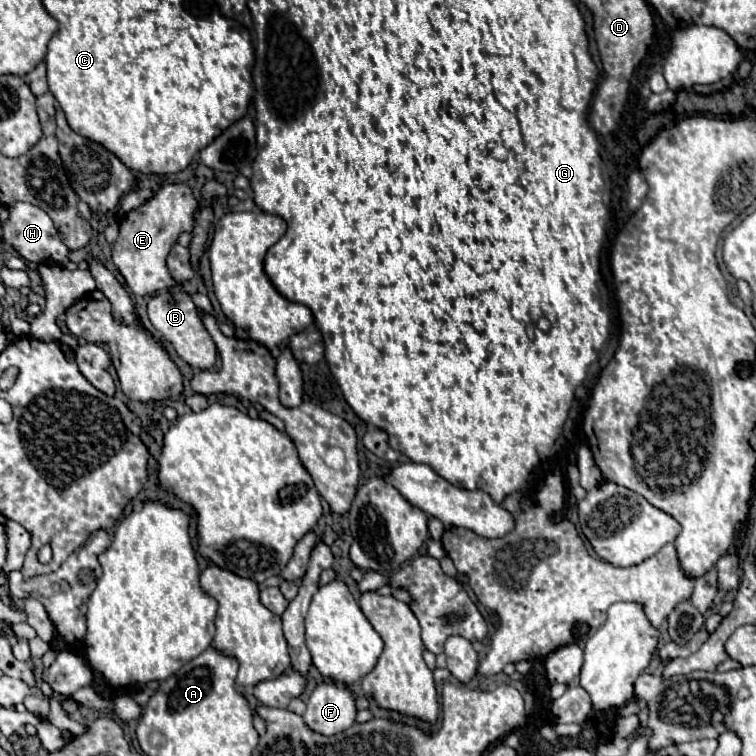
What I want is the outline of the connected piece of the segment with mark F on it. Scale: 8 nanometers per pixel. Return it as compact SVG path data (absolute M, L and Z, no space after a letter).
M322 683L312 691L302 719L314 733L342 733L356 719L354 695L348 691L348 687L336 683Z

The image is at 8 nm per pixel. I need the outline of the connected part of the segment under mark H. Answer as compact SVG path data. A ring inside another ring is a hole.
M16 203L10 207L10 219L2 223L4 227L4 241L14 245L14 249L28 261L34 263L62 263L68 257L68 247L62 243L58 229L54 227L48 213L44 213L40 207L32 203Z

